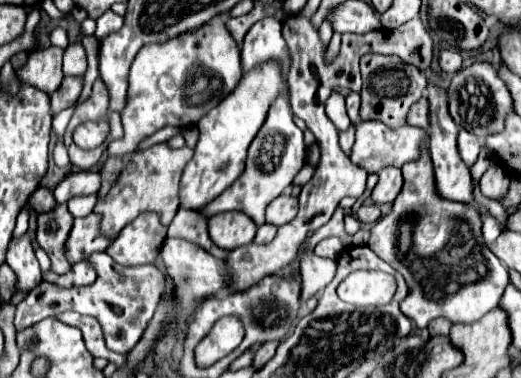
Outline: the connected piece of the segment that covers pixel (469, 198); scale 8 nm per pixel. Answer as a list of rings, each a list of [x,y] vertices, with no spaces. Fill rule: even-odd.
[[[428,85],[428,101],[430,101],[430,145],[428,147],[430,147],[430,157],[432,157],[432,163],[434,163],[434,177],[436,177],[438,195],[442,199],[448,199],[448,201],[464,203],[464,205],[476,209],[480,215],[488,215],[488,209],[476,201],[470,171],[458,155],[458,147],[456,147],[458,127],[456,127],[456,123],[452,121],[452,117],[448,113],[448,95],[446,95],[446,91],[440,89],[438,85]]]

